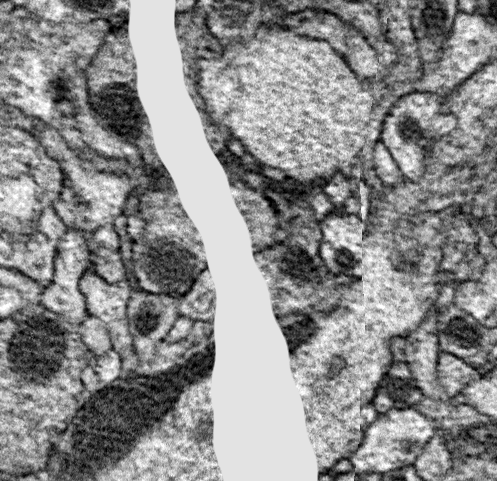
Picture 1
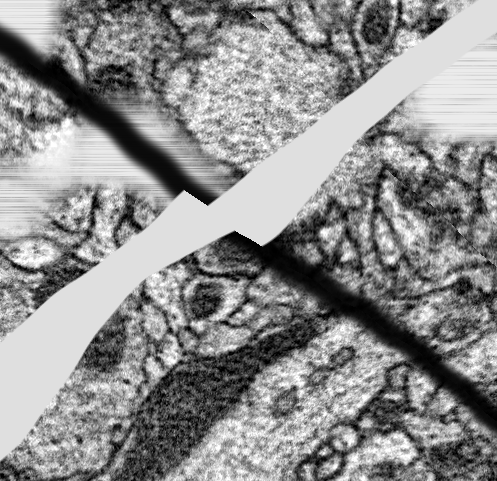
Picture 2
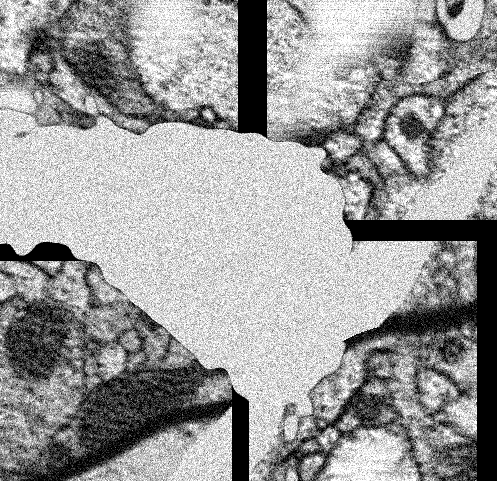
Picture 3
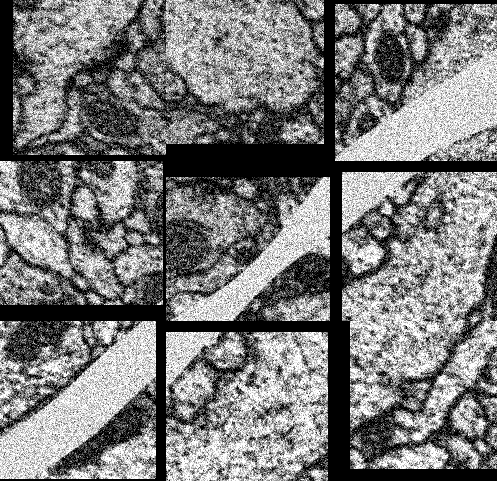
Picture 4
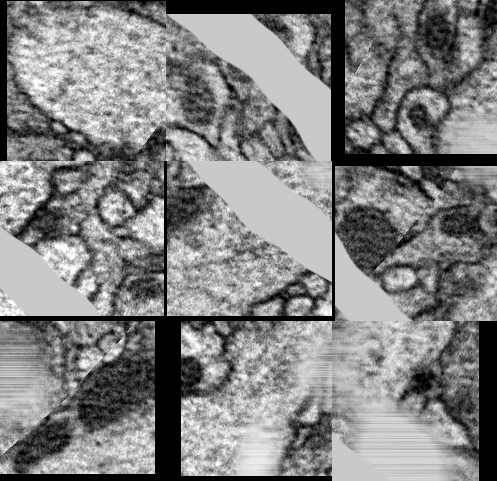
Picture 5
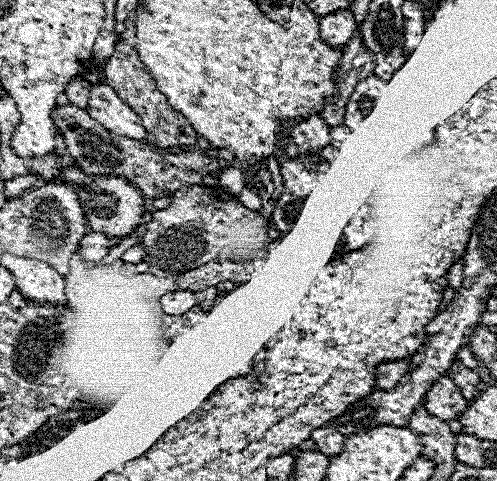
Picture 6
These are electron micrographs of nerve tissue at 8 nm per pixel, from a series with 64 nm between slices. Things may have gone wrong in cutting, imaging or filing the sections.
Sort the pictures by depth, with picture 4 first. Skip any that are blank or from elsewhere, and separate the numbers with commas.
4, 6, 5, 3, 1, 2

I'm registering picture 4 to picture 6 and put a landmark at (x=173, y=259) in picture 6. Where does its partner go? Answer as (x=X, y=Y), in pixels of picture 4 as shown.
(x=177, y=259)

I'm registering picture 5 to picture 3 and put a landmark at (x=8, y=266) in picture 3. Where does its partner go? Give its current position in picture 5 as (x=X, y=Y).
(x=168, y=133)

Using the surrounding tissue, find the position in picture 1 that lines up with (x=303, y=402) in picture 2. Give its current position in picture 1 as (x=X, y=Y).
(x=313, y=412)

